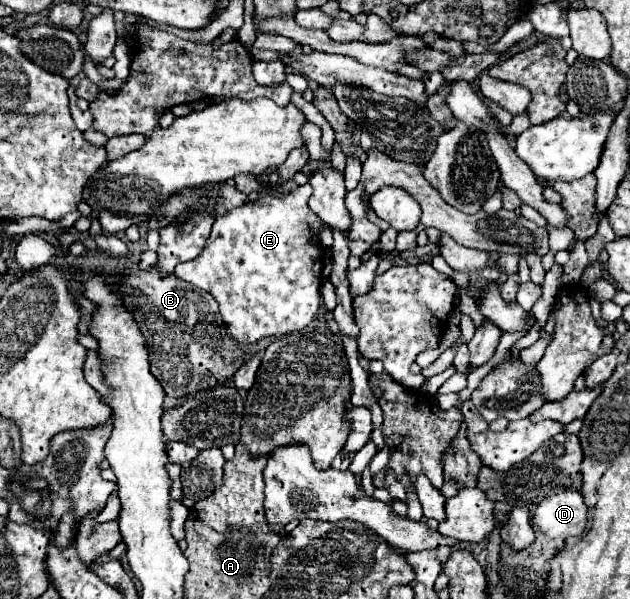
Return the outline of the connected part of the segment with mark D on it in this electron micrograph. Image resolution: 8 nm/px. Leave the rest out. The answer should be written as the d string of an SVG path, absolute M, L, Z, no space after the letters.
M569 488L543 498L535 510L533 524L553 540L581 536L587 526L587 506L583 496Z

